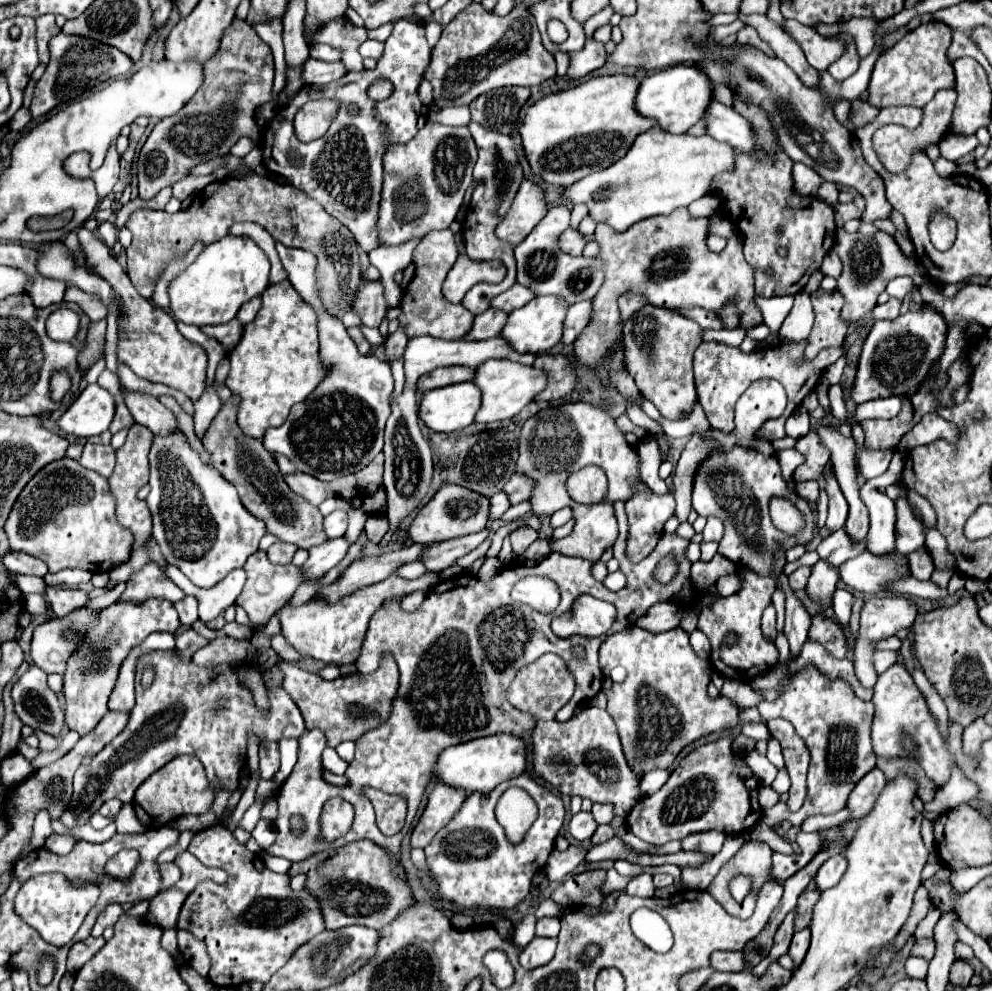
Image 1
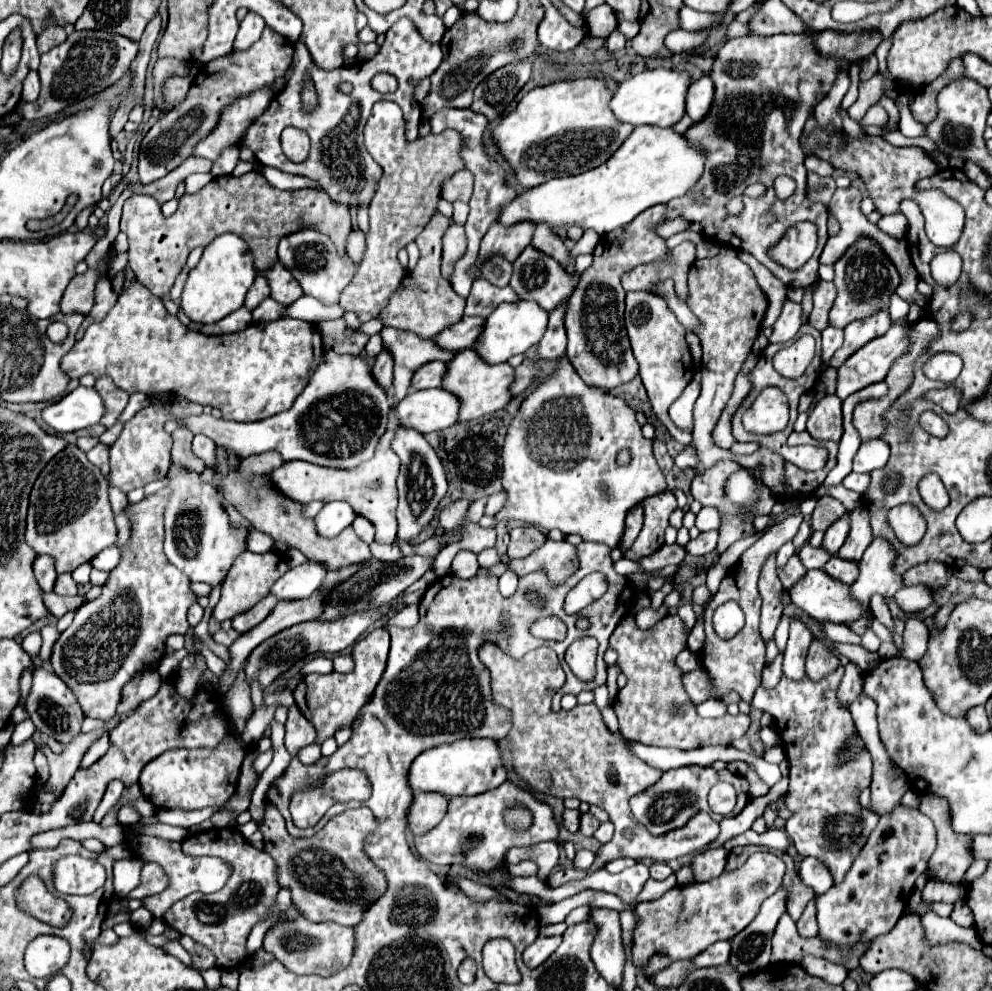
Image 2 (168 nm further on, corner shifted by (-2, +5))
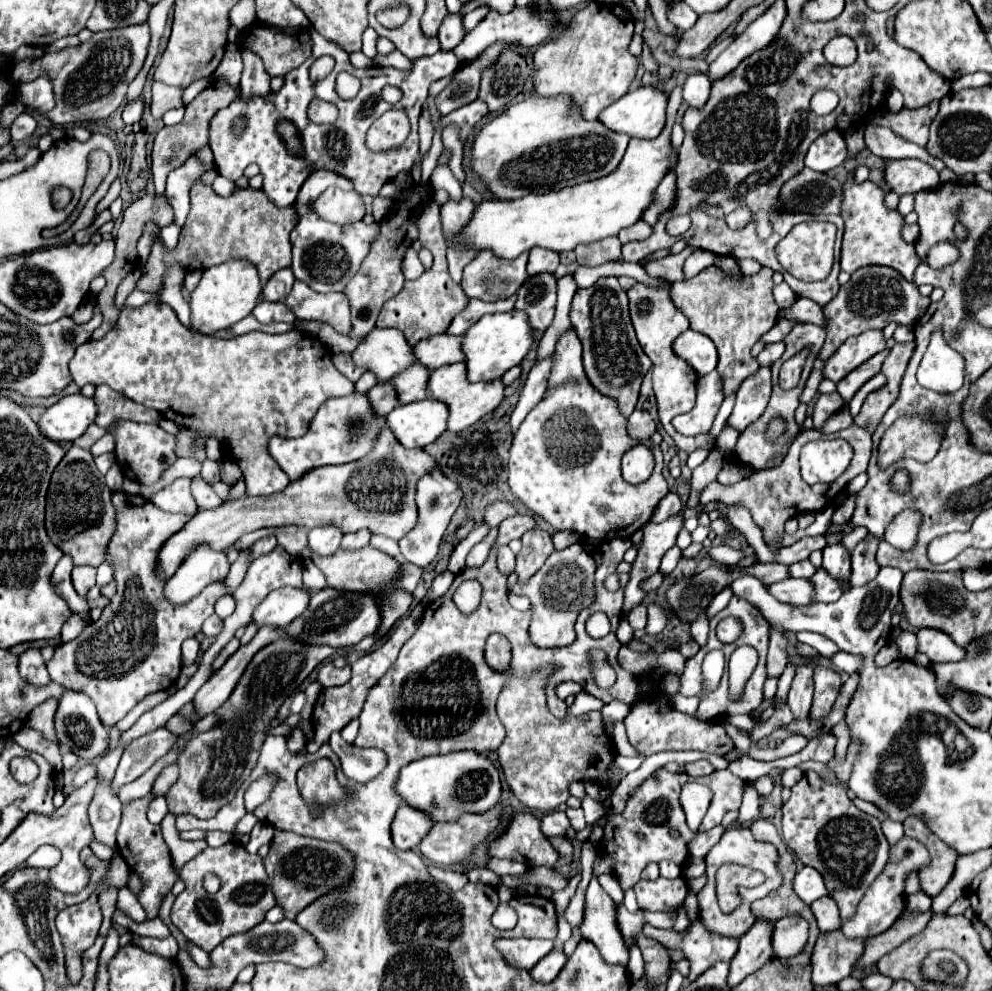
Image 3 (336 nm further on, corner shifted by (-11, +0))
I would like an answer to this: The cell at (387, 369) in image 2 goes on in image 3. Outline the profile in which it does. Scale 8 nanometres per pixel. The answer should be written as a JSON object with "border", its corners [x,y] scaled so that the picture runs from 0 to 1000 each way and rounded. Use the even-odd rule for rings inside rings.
{"border":[[[380,386],[376,393],[372,393],[372,405],[374,411],[380,411],[378,415],[382,415],[386,421],[396,415],[400,411],[400,395],[394,386]]]}

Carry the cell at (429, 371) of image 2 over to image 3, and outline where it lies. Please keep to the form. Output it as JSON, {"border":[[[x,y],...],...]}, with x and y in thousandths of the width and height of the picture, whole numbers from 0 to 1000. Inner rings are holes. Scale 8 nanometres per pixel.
{"border":[[[418,366],[406,378],[398,378],[394,386],[398,386],[398,393],[402,395],[402,407],[414,407],[424,405],[430,401],[430,386],[432,386],[434,372],[426,370],[424,366]]]}

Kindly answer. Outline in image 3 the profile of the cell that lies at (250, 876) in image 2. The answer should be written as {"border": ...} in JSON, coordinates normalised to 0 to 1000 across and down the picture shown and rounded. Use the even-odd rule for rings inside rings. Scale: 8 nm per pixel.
{"border":[[[231,849],[219,857],[209,855],[189,869],[180,883],[186,891],[186,899],[178,903],[172,915],[172,929],[189,948],[199,952],[209,962],[215,960],[215,956],[219,956],[225,948],[261,933],[267,927],[267,921],[279,913],[265,867],[261,863],[253,863],[241,849]],[[211,879],[223,887],[223,897],[217,903],[211,903],[203,893],[205,883]]]}

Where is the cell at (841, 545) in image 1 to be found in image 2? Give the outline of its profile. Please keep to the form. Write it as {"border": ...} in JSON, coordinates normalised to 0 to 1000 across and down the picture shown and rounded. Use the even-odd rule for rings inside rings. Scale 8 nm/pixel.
{"border":[[[810,549],[804,557],[804,563],[808,571],[813,571],[813,575],[819,575],[819,573],[829,573],[837,565],[837,559],[833,559],[829,553],[819,553],[817,549]]]}

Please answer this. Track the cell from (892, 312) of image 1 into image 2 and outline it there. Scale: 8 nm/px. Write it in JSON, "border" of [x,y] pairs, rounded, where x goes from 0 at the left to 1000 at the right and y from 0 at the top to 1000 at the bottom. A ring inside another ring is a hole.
{"border":[[[887,313],[881,319],[857,325],[851,331],[851,347],[841,355],[841,359],[837,363],[837,369],[839,371],[847,371],[871,347],[875,347],[877,343],[893,337],[895,331],[897,331],[897,327],[899,325],[895,321],[895,313]]]}

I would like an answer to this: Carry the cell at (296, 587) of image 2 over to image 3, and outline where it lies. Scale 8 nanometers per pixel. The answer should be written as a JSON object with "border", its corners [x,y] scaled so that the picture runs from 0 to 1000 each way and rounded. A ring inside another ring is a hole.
{"border":[[[283,592],[273,596],[267,606],[257,615],[255,627],[265,633],[265,631],[275,631],[275,633],[291,633],[305,617],[311,613],[314,606],[314,596],[303,592]]]}

